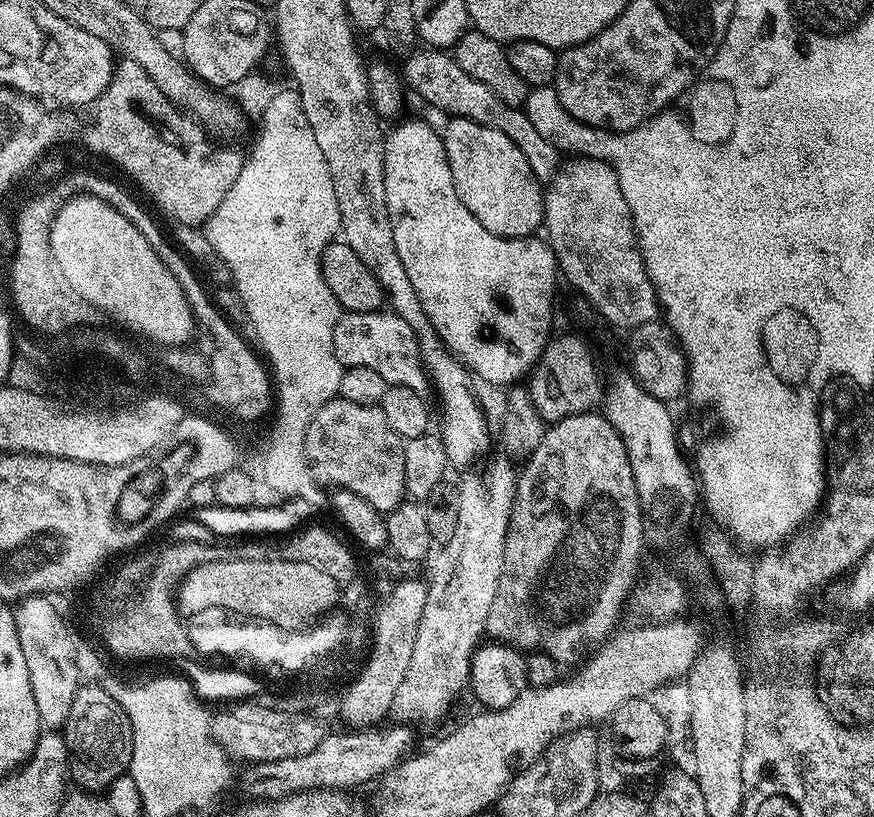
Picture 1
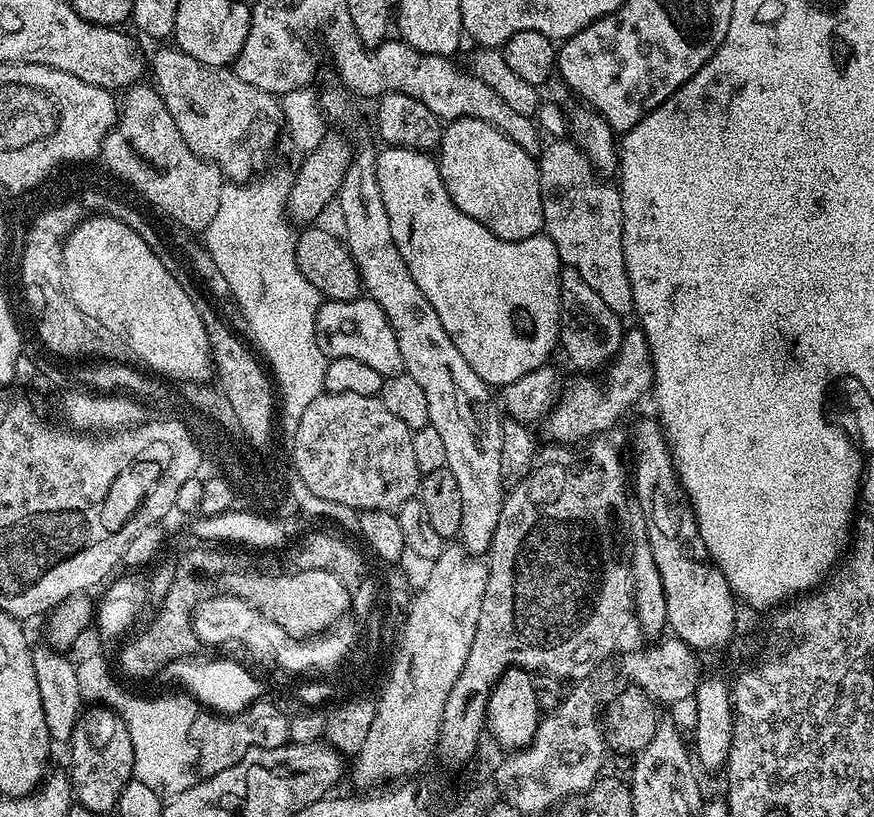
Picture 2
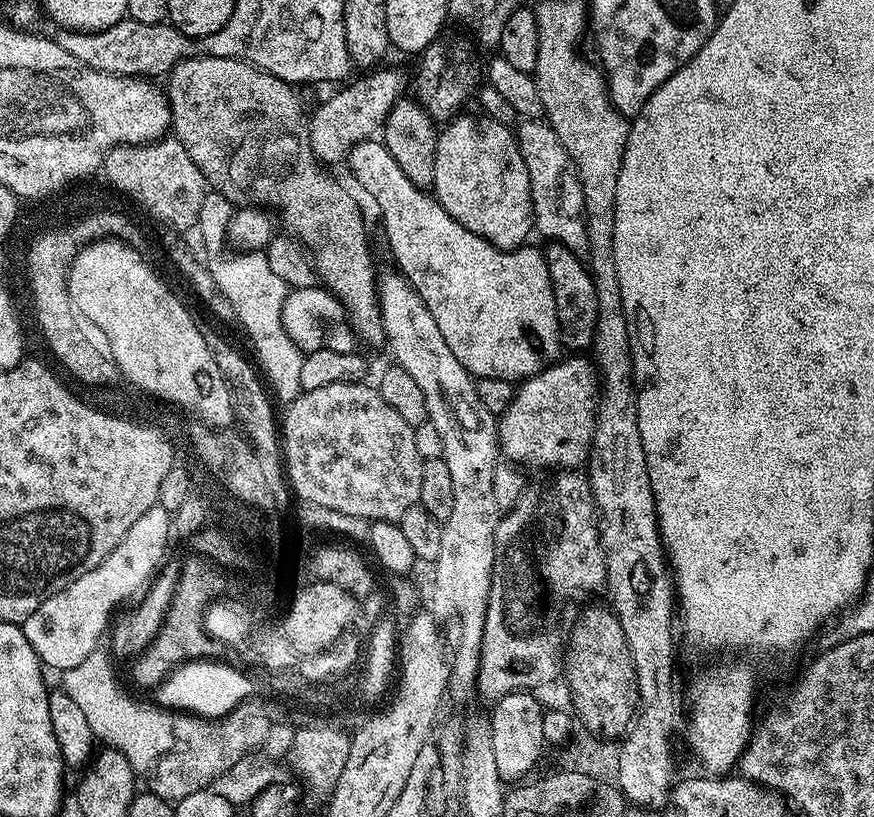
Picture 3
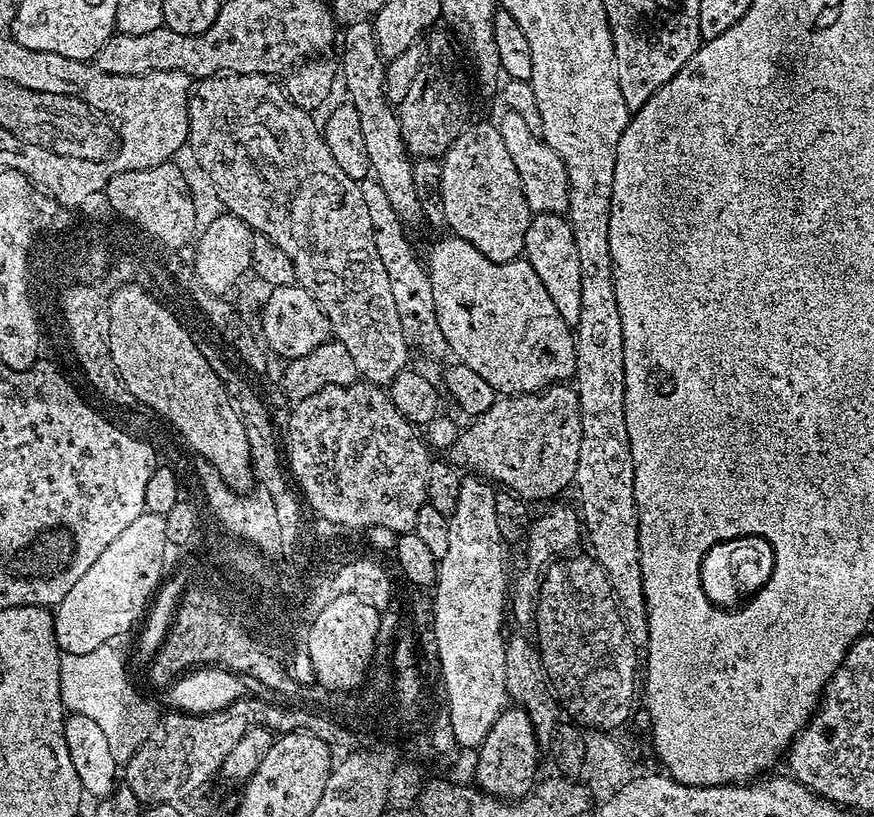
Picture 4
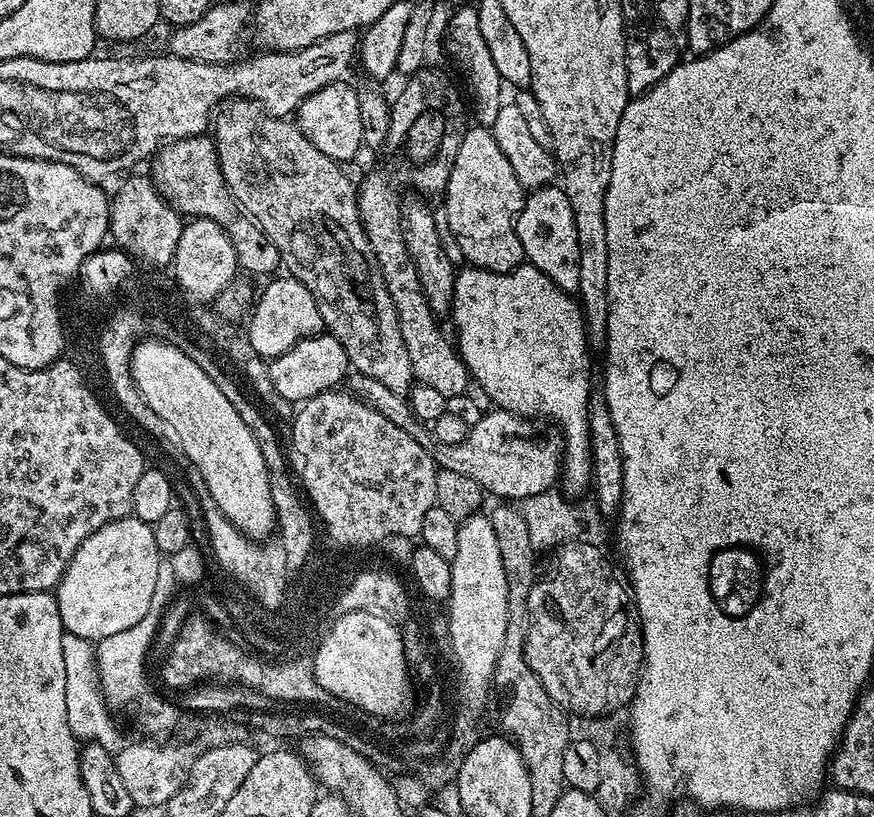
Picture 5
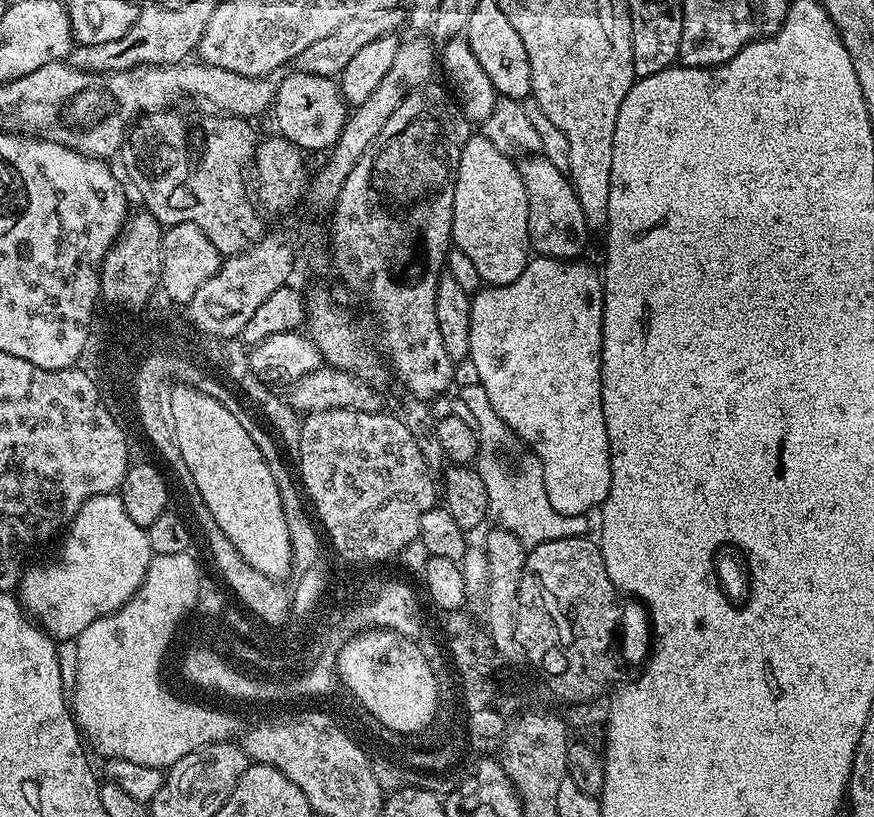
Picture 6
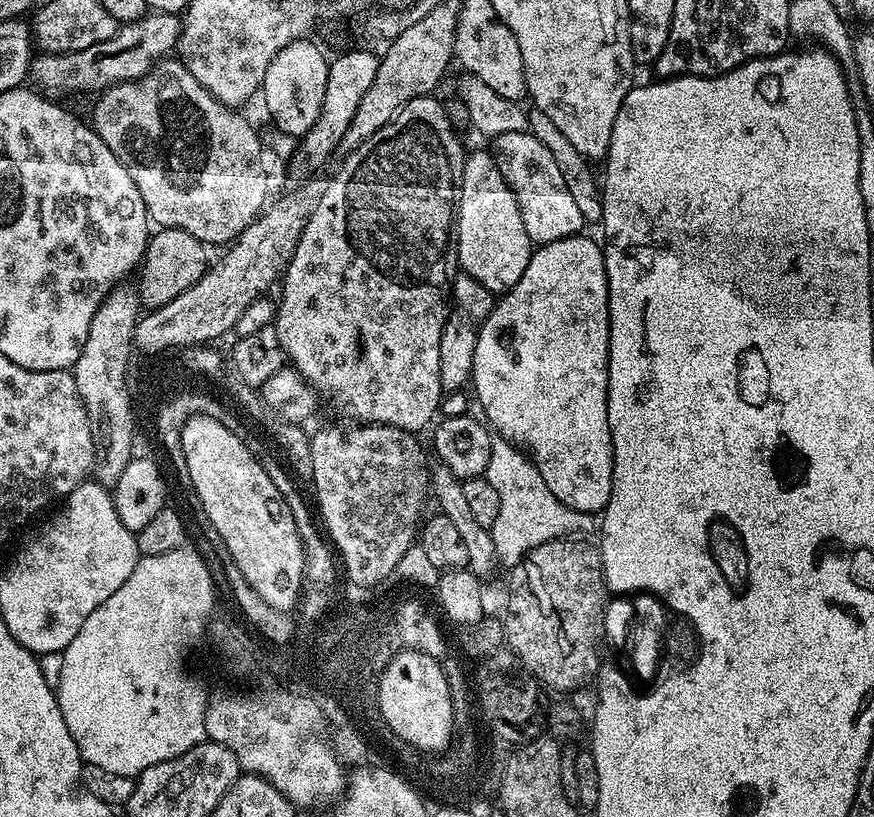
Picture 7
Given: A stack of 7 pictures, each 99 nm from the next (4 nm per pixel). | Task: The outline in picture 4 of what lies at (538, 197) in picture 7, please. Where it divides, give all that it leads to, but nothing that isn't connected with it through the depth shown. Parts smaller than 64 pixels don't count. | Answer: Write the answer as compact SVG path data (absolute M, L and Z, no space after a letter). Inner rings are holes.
M537 212L528 221L523 259L527 260L528 265L534 270L534 274L538 274L538 278L542 278L542 286L546 286L555 308L558 309L558 314L562 314L562 318L570 326L576 325L578 316L582 314L582 265L578 263L578 246L574 246L572 226L561 213Z

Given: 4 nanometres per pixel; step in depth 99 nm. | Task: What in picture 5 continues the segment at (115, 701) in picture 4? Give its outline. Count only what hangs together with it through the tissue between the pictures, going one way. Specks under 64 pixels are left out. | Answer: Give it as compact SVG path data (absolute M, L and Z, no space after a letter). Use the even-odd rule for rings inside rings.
M65 632L62 659L66 662L66 722L70 722L70 730L76 735L77 741L106 746L106 750L113 754L119 752L126 743L126 737L112 721L113 713L104 703L96 669L96 644L86 638L78 638L78 634Z

